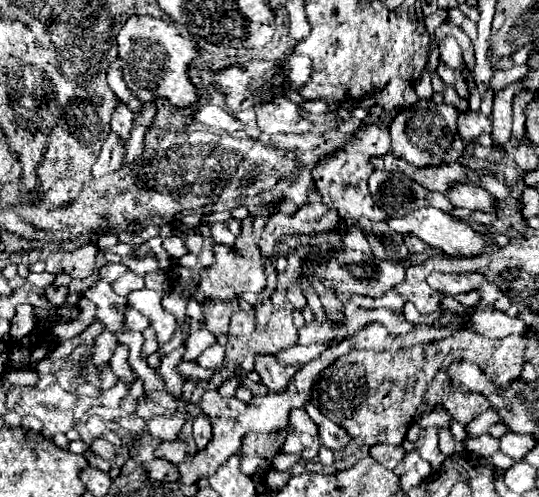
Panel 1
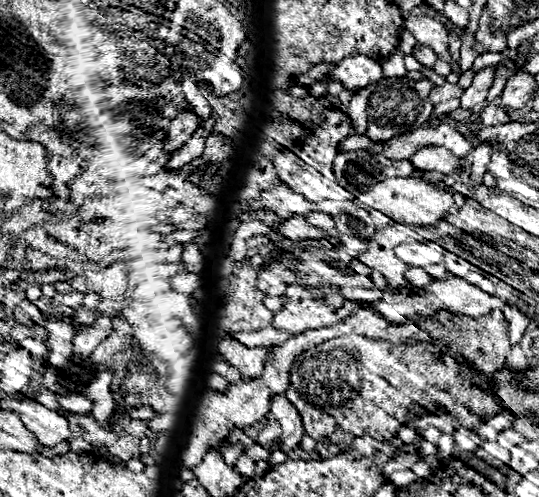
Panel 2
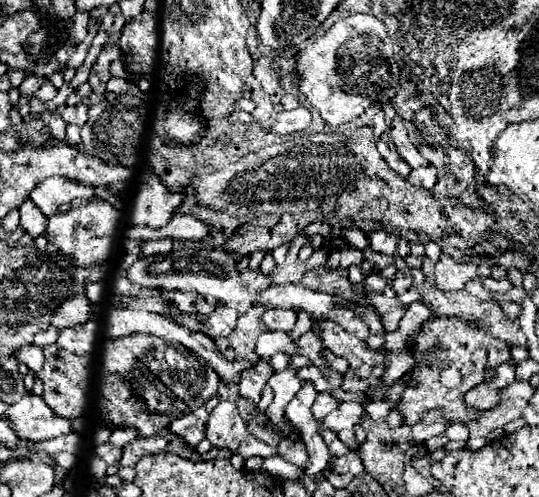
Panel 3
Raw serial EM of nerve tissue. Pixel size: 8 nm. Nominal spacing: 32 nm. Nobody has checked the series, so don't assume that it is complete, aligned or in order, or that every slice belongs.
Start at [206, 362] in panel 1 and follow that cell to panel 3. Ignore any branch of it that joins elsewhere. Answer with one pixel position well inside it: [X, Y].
[339, 366]

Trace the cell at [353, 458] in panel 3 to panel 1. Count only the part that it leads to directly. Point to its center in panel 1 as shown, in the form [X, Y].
[160, 470]

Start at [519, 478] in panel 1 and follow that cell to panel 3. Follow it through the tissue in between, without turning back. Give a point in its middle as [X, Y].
[28, 479]

